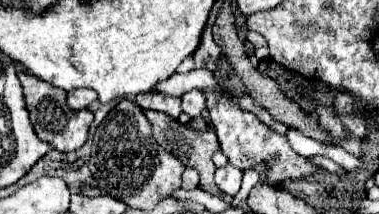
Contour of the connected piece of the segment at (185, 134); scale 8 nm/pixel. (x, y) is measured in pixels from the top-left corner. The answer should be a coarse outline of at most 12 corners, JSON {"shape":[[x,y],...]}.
{"shape":[[147,110],[155,138],[203,190],[217,194],[215,128],[195,132],[163,112]]}

